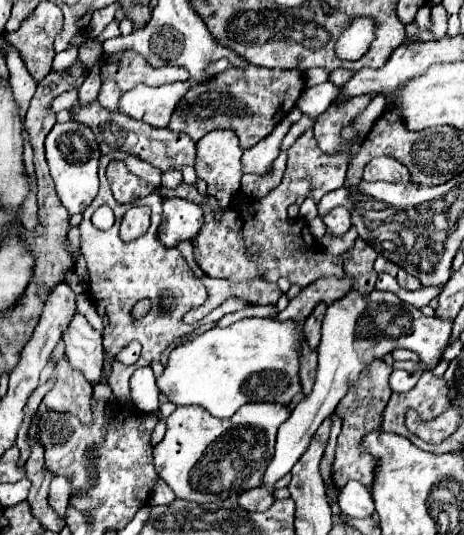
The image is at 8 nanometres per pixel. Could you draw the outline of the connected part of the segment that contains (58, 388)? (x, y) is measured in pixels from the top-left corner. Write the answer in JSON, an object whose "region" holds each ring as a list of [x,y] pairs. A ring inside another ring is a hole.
{"region":[[[60,356],[54,362],[52,370],[56,382],[42,398],[42,404],[46,408],[52,408],[54,412],[76,412],[76,416],[80,416],[84,424],[92,420],[92,412],[90,412],[92,384],[84,380],[82,372],[70,366],[66,356]]]}

